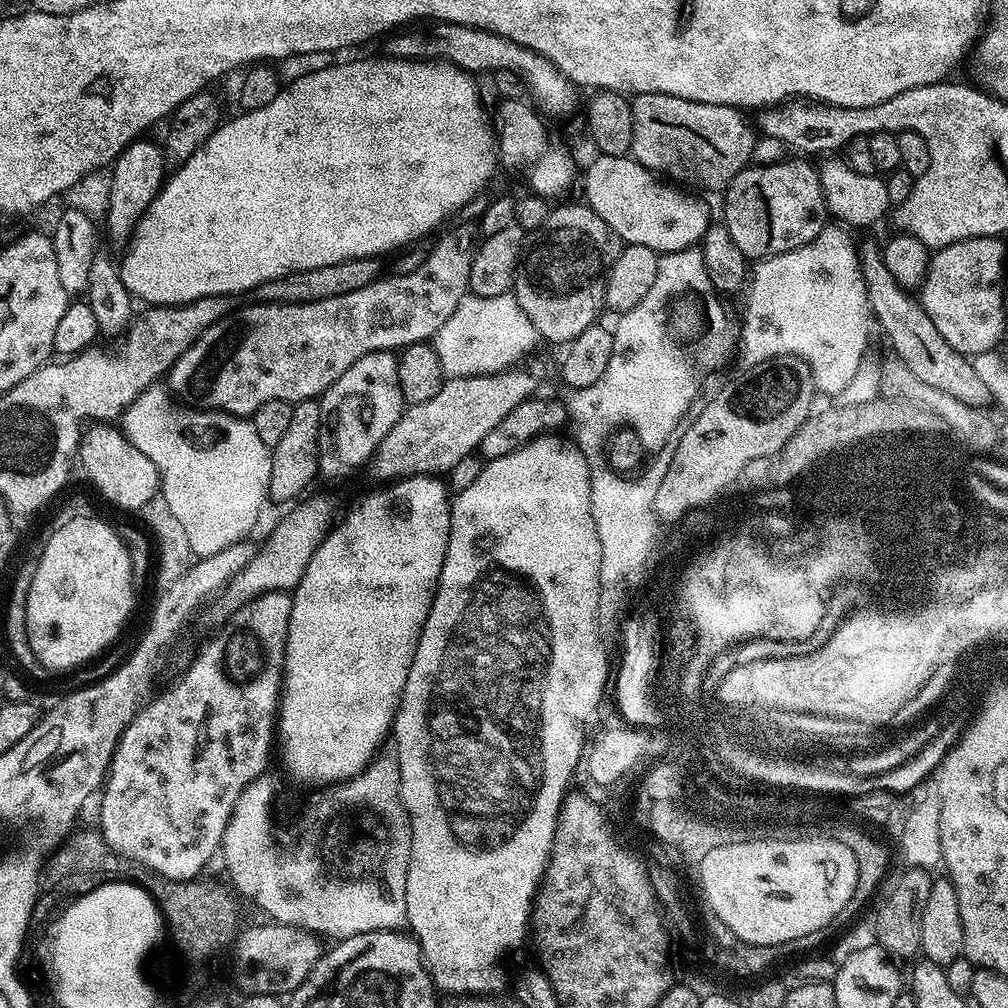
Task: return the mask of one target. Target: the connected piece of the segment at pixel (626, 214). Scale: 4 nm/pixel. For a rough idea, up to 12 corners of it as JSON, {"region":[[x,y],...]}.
{"region":[[620,156],[621,241],[695,247],[710,208]]}

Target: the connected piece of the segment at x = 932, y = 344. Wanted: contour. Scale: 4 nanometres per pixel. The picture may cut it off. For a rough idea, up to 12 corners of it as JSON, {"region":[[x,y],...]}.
{"region":[[881,241],[856,253],[871,315],[899,363],[966,404],[990,397],[890,274]]}

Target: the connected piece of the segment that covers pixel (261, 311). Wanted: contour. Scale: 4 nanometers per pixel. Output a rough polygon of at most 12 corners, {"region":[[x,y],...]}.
{"region":[[472,232],[412,274],[322,302],[251,302],[170,388],[250,418],[358,358],[431,341],[469,295]]}

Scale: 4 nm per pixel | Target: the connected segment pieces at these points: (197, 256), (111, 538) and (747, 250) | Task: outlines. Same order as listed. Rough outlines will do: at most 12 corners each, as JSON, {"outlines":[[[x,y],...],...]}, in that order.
{"outlines":[[[469,73],[225,119],[119,261],[148,306],[420,242],[498,167]],[[76,514],[26,598],[43,667],[117,643],[136,600],[121,533]],[[817,165],[744,168],[722,223],[749,261],[829,223]]]}

